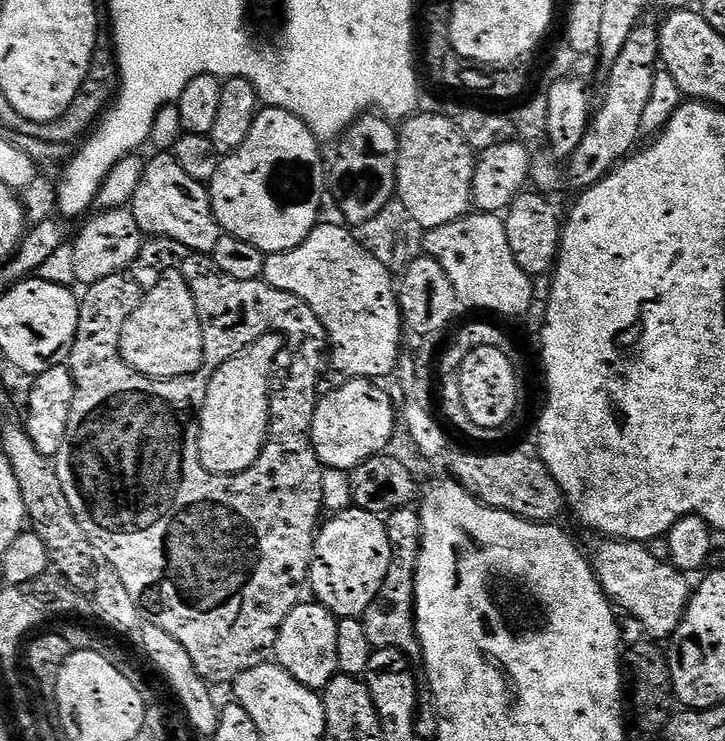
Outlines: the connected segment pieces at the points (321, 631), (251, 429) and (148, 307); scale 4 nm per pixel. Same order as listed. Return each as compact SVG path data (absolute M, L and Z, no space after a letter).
M297 603L296 607L292 608L290 614L286 614L286 618L280 623L280 629L274 637L274 648L276 644L274 660L298 683L311 689L323 690L338 672L338 620L323 604L311 603Z
M266 334L220 365L208 377L204 390L200 414L196 420L196 428L189 427L185 431L184 461L187 467L198 464L205 475L232 476L242 473L259 458L258 444L264 431L264 381L270 376L268 356L276 356L282 350L284 342L281 334Z
M167 271L155 279L142 295L134 311L129 314L120 328L116 347L121 356L119 359L133 372L142 373L146 377L162 379L192 376L196 370L202 368L201 334L202 325L184 278L176 271Z

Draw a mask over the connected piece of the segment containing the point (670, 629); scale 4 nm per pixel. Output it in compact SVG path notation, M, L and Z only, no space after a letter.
M611 538L605 539L603 541L605 544L601 546L600 549L596 552L596 564L594 560L594 571L600 581L601 588L604 589L604 595L608 597L609 600L612 601L613 605L621 613L622 611L625 612L628 616L633 616L636 619L636 624L638 627L641 628L642 631L645 632L647 639L652 642L664 642L667 641L669 638L672 637L673 634L676 632L676 627L682 622L682 618L684 617L684 612L688 609L688 601L690 599L690 584L688 588L688 580L689 577L685 575L685 573L681 572L679 568L673 566L671 563L665 562L663 564L662 561L659 560L658 557L655 556L654 553L651 552L651 547L645 546L643 543L640 542L633 542L631 540L613 540Z

